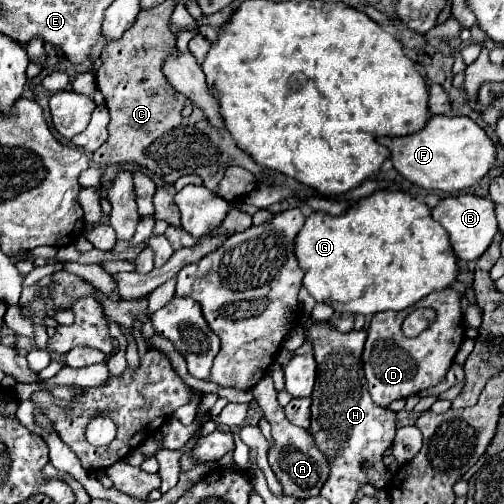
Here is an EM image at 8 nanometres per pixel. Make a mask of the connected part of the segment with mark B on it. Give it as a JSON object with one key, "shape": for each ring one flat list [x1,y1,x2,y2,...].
{"shape":[[457,194,457,196,447,196,443,198,435,208,433,208,433,218,445,226,445,230,451,236,453,250,457,258,465,262,479,260,481,254,491,246,495,232,499,232,497,216,495,216,495,204,487,198,473,196,473,194]]}

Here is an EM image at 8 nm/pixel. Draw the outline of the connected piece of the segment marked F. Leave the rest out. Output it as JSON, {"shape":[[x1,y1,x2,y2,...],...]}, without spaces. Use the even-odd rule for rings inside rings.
{"shape":[[441,84,429,86,429,112,439,114,431,116,425,130,415,132,411,136,401,138,381,138,379,142,391,150,391,162,395,170,413,184,419,184,427,190,443,190,443,192,459,192,477,184,497,160,495,144,485,134,481,126,477,126,467,116,455,116,451,112,451,100]]}

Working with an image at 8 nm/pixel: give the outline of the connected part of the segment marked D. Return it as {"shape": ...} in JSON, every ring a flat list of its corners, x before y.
{"shape":[[453,288,433,292,427,296,427,308,437,310,437,318,417,338,405,338,401,332,403,320,415,310,413,306,399,314,383,312,371,318,363,350,363,370,369,382,369,394,375,404,389,406,399,398,415,396,429,386,439,384,453,364,453,358,465,338,465,322,459,308,459,294]]}

